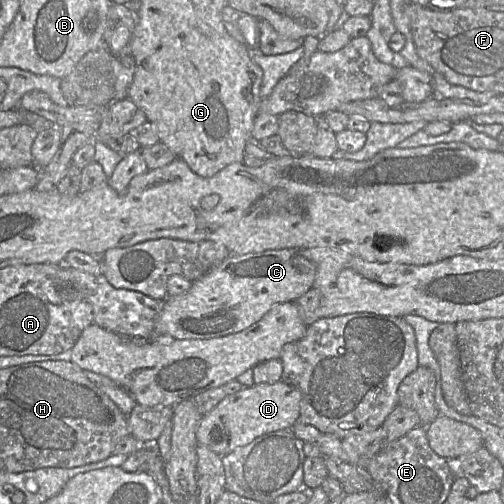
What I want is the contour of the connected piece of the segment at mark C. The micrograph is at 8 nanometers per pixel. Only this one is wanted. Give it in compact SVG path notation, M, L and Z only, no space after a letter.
M275 249L251 252L244 255L230 254L194 281L189 291L168 296L156 323L156 337L152 339L210 339L240 332L258 322L271 308L280 303L294 302L307 293L314 284L316 266L302 256L301 249Z

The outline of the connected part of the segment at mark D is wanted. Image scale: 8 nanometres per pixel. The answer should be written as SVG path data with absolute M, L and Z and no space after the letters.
M282 380L272 384L262 383L245 387L226 396L201 418L196 429L196 439L221 457L225 456L264 434L292 429L300 417L301 400L300 391Z

